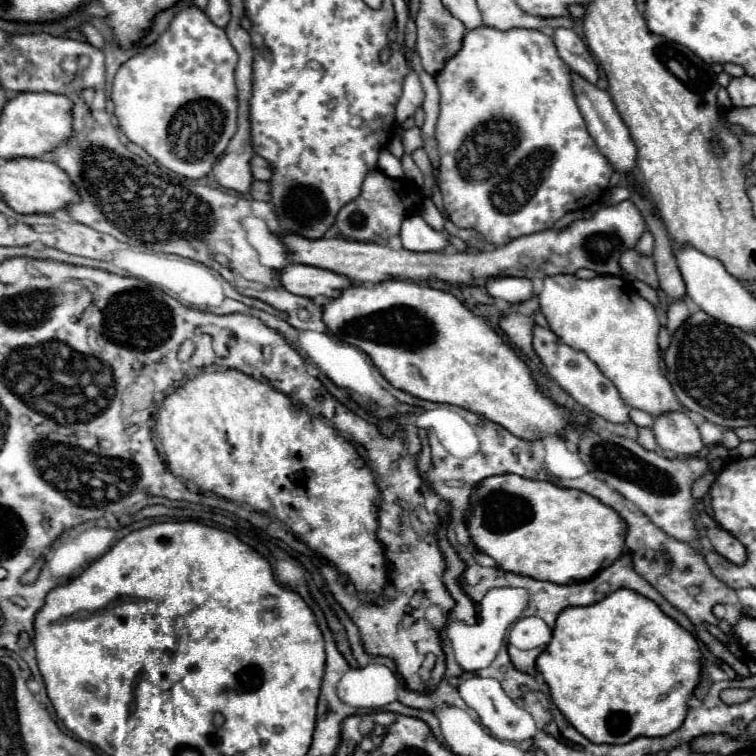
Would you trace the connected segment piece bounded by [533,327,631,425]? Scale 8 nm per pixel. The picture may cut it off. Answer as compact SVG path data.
M535 327L533 331L533 347L535 347L535 353L539 355L539 359L543 361L547 373L555 379L557 385L561 385L579 405L587 407L589 411L601 415L603 419L611 421L611 423L627 423L629 421L629 411L631 407L619 397L619 391L617 387L613 385L611 379L607 379L599 367L583 353L583 351L577 351L577 349L571 349L569 345L565 343L557 343L561 341L553 331L547 331L547 329L541 329L541 327Z

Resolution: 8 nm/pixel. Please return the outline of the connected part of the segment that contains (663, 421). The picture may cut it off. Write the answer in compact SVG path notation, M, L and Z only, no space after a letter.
M685 411L657 415L653 433L659 447L671 455L699 455L703 449L697 425Z

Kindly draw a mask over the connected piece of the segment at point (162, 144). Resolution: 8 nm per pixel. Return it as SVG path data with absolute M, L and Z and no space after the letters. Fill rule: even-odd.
M197 7L183 9L153 45L125 61L115 75L111 101L115 103L115 117L123 133L131 143L143 147L151 157L155 157L159 165L193 181L203 179L211 173L213 163L219 155L223 155L237 131L237 89L233 81L235 65L237 53L229 43L225 29L213 25Z

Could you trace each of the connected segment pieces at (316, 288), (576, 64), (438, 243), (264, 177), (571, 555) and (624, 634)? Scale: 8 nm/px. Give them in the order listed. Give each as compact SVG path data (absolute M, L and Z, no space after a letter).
M287 265L279 269L277 277L289 293L301 297L339 297L341 291L351 285L351 279L343 275L309 265Z
M555 29L553 31L553 43L557 47L559 57L569 65L573 73L583 77L589 83L597 83L599 71L597 63L587 51L585 43L581 41L579 35L575 35L571 29Z
M415 213L403 219L399 235L403 241L403 249L413 251L413 253L431 253L431 251L441 251L447 247L447 237L431 229L423 221L423 217Z
M255 155L251 159L251 171L253 171L253 177L259 179L259 181L269 181L271 179L271 165L259 155Z
M519 475L487 477L475 487L475 507L469 509L467 529L475 547L495 559L499 569L535 577L537 581L555 581L557 585L587 581L599 569L609 567L623 555L625 537L623 519L599 499L577 489L565 489L549 481L533 481Z
M619 589L603 601L587 607L571 607L559 613L553 639L539 655L537 671L549 685L553 703L563 717L593 743L629 743L637 737L661 737L683 725L687 699L699 683L701 653L695 637L669 619L651 599Z

